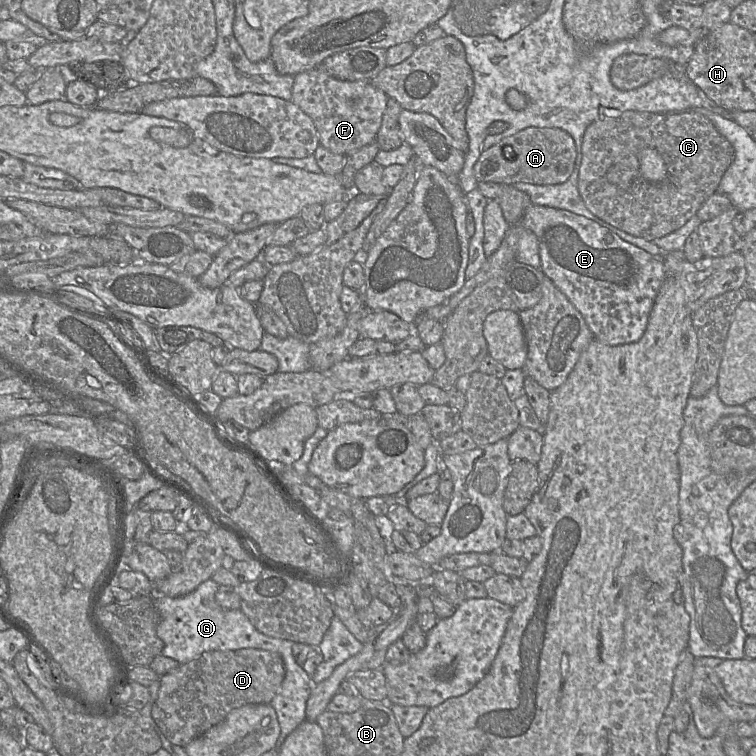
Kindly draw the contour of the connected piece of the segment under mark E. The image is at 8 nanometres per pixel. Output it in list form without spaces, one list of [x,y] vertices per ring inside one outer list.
[[[532,204],[525,211],[520,220],[520,224],[524,228],[531,230],[537,236],[539,242],[539,255],[541,258],[541,270],[543,271],[544,275],[548,277],[554,283],[554,285],[566,295],[569,301],[582,314],[590,331],[593,333],[596,339],[610,346],[630,344],[640,340],[646,330],[649,315],[653,308],[657,294],[665,280],[665,270],[662,259],[654,257],[641,248],[626,242],[617,234],[599,225],[597,222],[564,209]]]

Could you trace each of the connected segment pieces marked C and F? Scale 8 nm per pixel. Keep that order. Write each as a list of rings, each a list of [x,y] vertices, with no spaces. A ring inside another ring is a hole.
[[[607,110],[609,111],[608,116],[604,114],[592,122],[585,130],[582,140],[582,161],[579,169],[578,177],[578,188],[581,197],[583,198],[587,208],[597,217],[611,224],[612,226],[630,234],[635,237],[643,238],[647,241],[654,241],[663,236],[670,234],[671,232],[682,227],[692,216],[694,216],[705,201],[717,191],[717,187],[731,163],[735,157],[735,150],[732,144],[720,134],[713,123],[704,115],[691,110],[686,110],[678,113],[654,113],[654,112],[643,112],[643,111],[618,111],[618,110]],[[644,148],[653,148],[657,150],[662,156],[666,168],[667,177],[661,183],[651,183],[645,180],[640,172],[640,163],[638,159],[639,152]],[[610,168],[619,168],[621,172],[621,180],[619,183],[611,183],[607,179],[607,172]]]
[[[316,67],[294,76],[291,101],[312,119],[320,145],[334,154],[348,155],[376,141],[387,99],[370,80],[342,81]]]

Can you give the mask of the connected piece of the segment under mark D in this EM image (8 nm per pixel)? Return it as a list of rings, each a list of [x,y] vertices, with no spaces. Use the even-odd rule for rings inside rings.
[[[255,648],[204,652],[199,658],[181,664],[160,677],[160,688],[152,706],[151,716],[173,745],[185,747],[223,721],[232,710],[246,704],[270,704],[282,685],[285,673],[283,659],[276,652]]]

